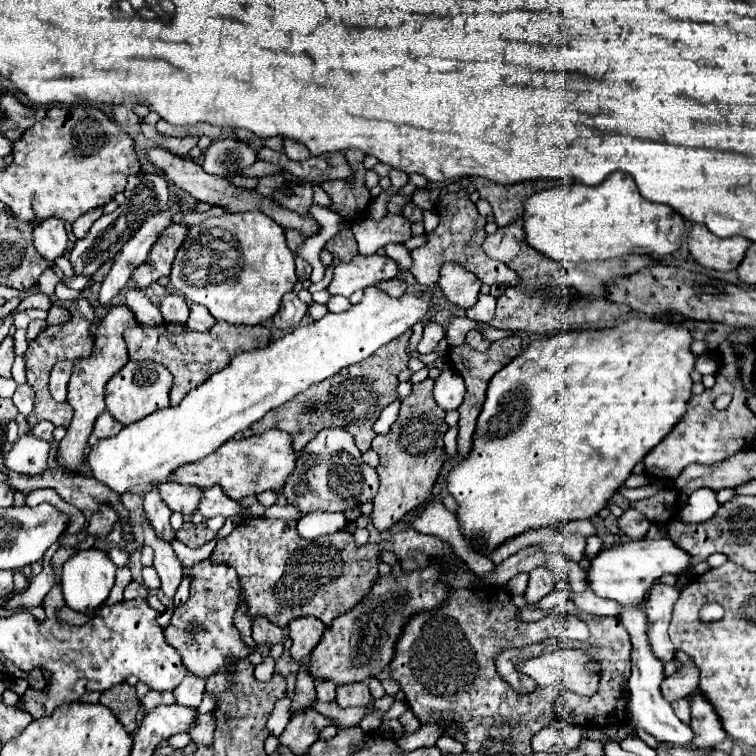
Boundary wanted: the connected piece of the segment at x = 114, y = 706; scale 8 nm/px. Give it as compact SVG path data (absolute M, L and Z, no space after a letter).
M120 682L100 694L100 704L112 710L112 714L122 722L128 734L134 734L136 714L140 708L140 700L136 698L136 688L128 686L126 682Z

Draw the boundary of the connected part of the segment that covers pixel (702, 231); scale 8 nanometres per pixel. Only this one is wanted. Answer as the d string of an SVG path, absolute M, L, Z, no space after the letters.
M694 224L688 232L688 250L700 266L718 272L730 272L742 262L748 250L748 240L740 236L716 238L706 226Z

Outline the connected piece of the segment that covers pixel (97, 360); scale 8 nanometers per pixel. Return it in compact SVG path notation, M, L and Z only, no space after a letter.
M112 306L108 310L108 314L100 320L98 328L94 330L94 350L88 358L80 358L78 362L74 362L74 370L72 370L72 378L68 384L68 402L74 408L74 418L72 424L68 426L66 438L62 438L60 448L58 448L58 458L60 464L64 466L72 466L72 470L80 470L80 464L84 462L86 450L88 450L88 436L94 428L94 420L98 418L100 412L106 410L104 406L104 386L106 382L120 372L120 368L128 362L128 350L126 350L126 342L122 338L126 328L136 326L136 318L132 314L132 310L128 310L128 306Z

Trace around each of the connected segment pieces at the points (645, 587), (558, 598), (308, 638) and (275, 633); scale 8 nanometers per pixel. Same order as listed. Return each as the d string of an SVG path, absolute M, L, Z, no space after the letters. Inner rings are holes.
M670 538L656 540L632 540L620 546L602 550L588 572L588 586L594 594L602 598L612 598L622 606L640 606L648 590L659 582L662 574L682 574L690 566L690 556L686 550L678 548ZM662 552L662 554L658 554Z
M554 590L554 592L550 592L544 600L540 600L540 602L538 602L538 604L534 604L534 606L536 606L536 608L552 610L552 608L554 608L554 606L558 606L558 602L562 602L564 598L566 598L566 594L564 594L564 592L556 592L556 590Z
M300 616L300 618L294 618L290 624L288 624L288 630L290 630L290 636L294 640L292 648L290 648L290 654L294 660L298 662L304 662L308 658L308 654L312 652L312 646L316 646L316 642L320 642L320 634L324 632L324 624L312 616Z
M256 616L256 618L252 618L252 638L258 644L268 642L272 646L276 642L284 642L284 630L280 626L268 622L268 618Z

